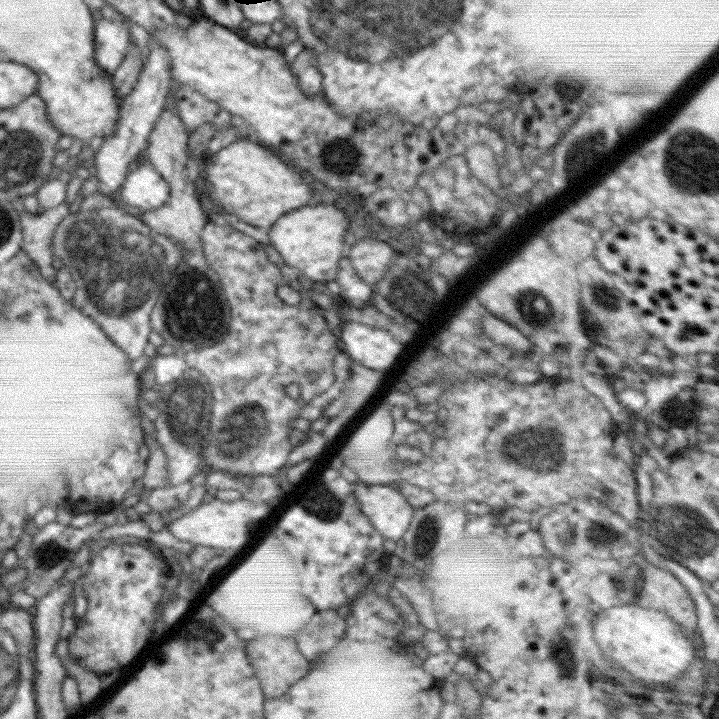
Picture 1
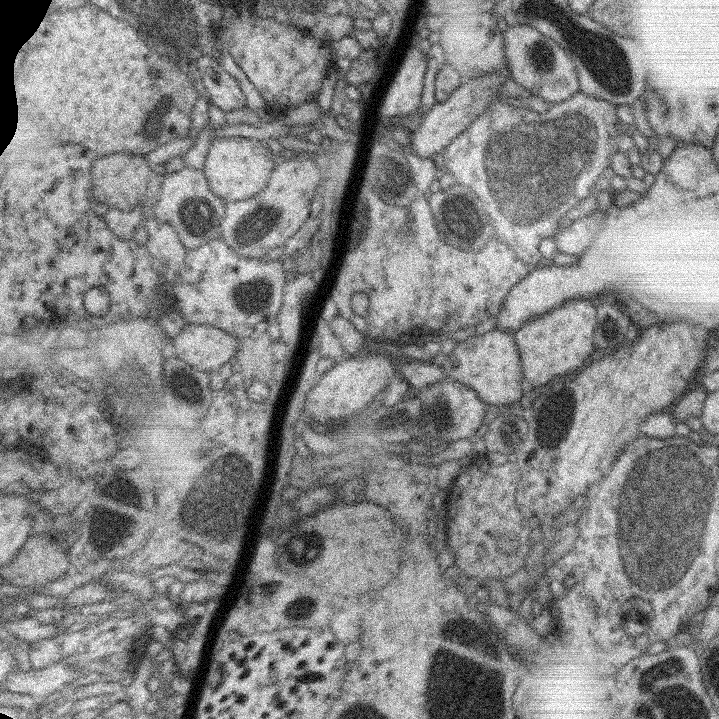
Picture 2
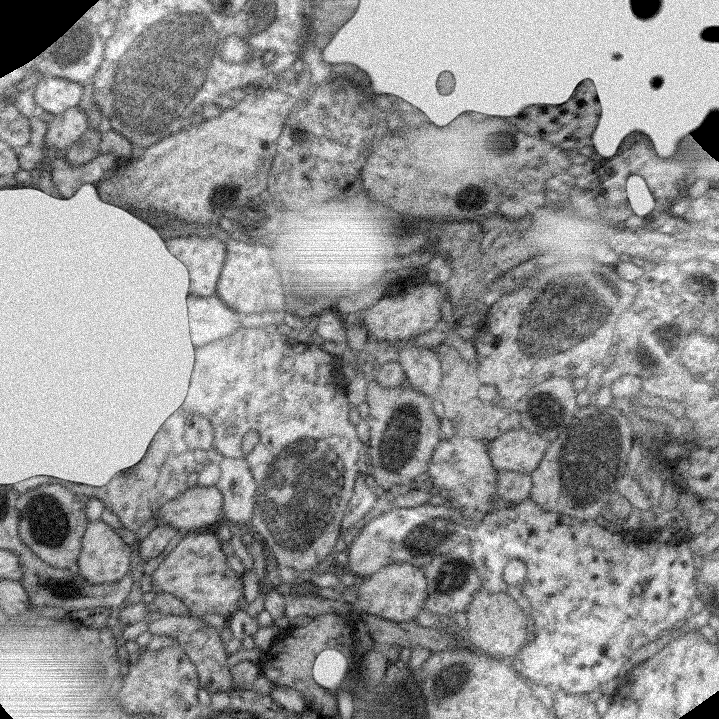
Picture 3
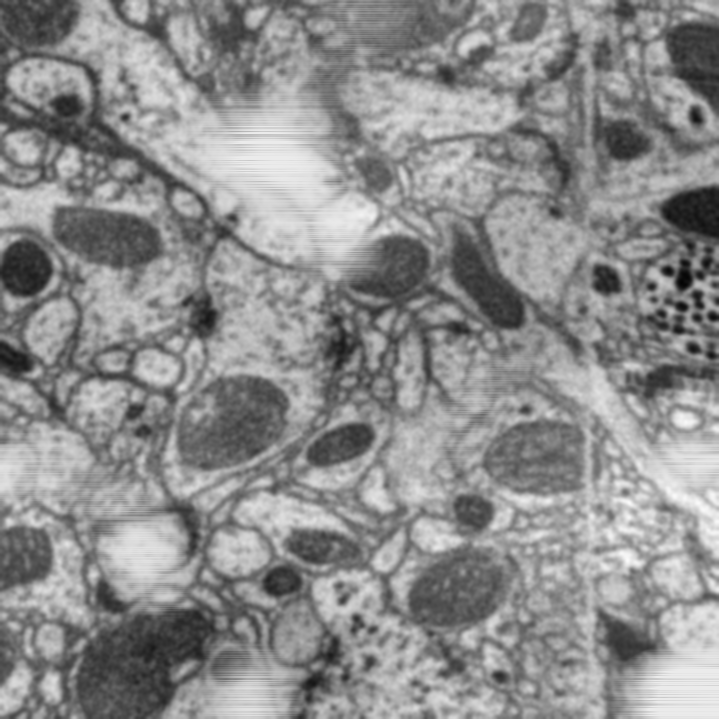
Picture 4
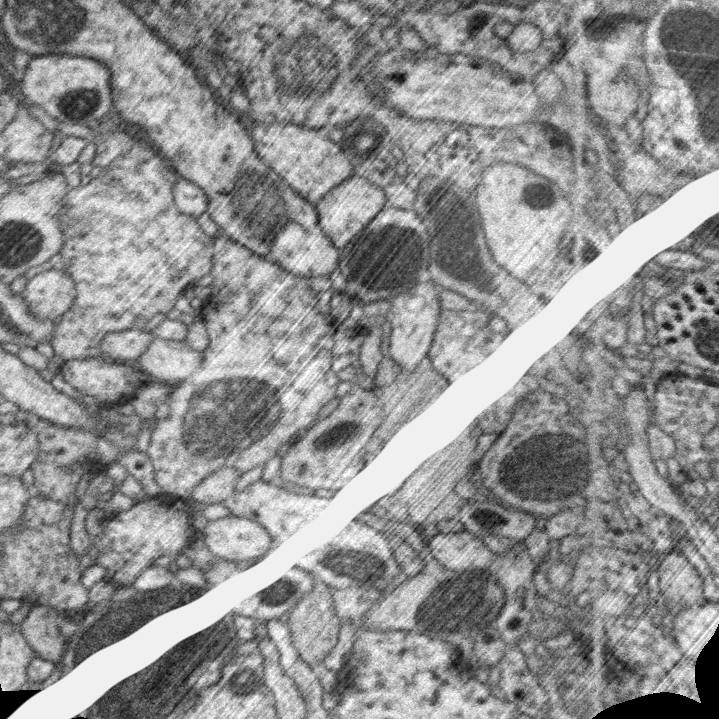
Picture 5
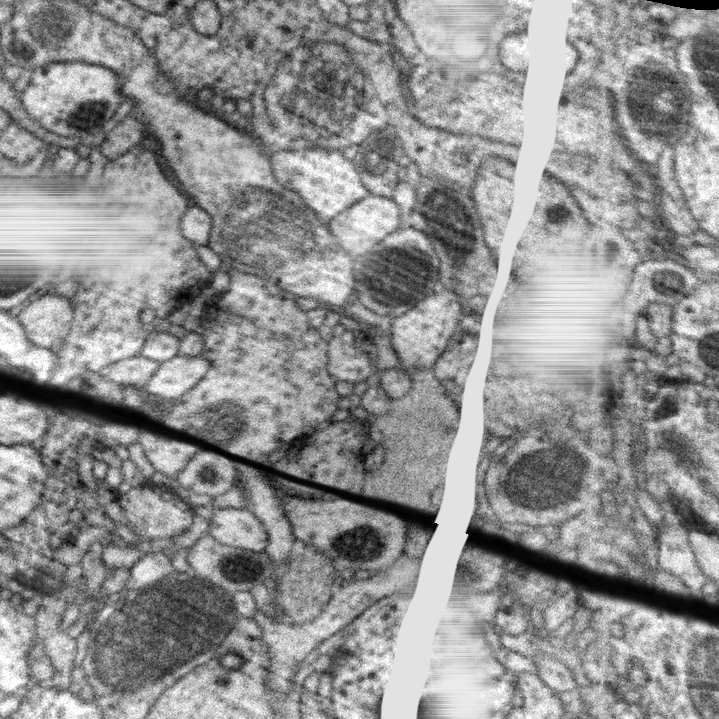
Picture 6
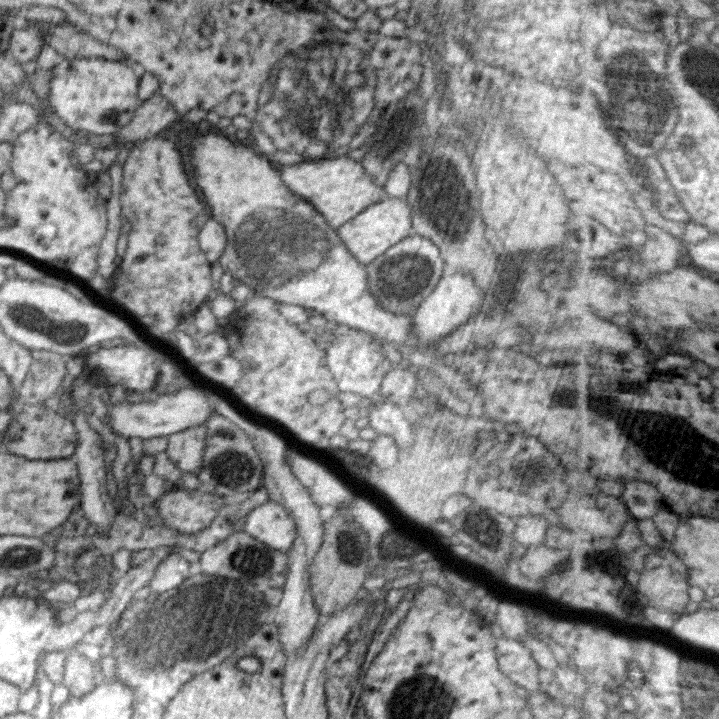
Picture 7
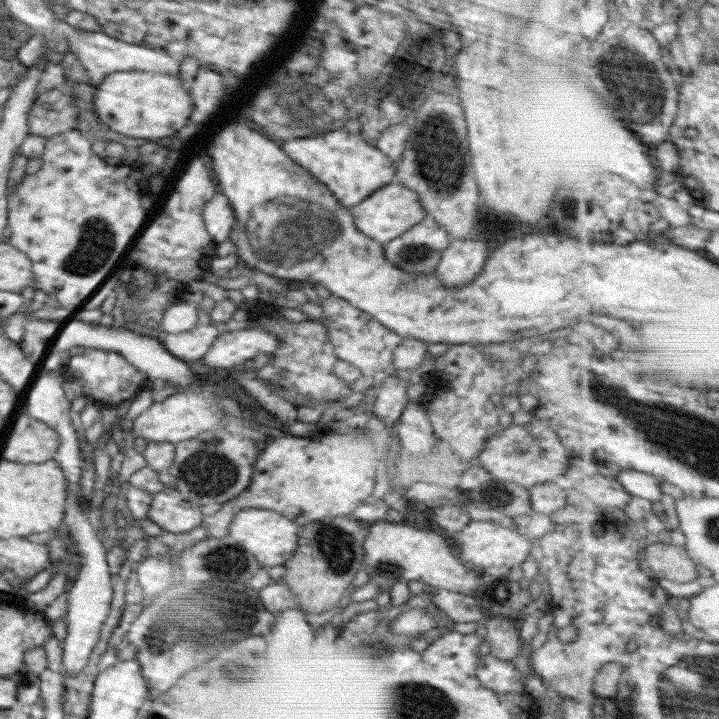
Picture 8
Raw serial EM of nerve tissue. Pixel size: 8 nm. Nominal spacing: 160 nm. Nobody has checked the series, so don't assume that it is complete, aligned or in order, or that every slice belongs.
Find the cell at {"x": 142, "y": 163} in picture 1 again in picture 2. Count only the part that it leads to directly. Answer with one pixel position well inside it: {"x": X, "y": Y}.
{"x": 575, "y": 240}

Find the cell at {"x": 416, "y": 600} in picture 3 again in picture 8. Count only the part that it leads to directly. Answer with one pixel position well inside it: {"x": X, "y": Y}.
{"x": 271, "y": 538}

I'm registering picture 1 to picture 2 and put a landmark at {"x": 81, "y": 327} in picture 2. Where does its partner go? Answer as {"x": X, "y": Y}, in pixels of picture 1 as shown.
{"x": 424, "y": 630}

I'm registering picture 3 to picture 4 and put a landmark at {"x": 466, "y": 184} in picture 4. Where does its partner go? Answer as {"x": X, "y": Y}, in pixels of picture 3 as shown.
{"x": 325, "y": 157}

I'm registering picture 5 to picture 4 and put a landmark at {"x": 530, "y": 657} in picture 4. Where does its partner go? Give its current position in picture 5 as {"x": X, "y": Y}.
{"x": 538, "y": 668}

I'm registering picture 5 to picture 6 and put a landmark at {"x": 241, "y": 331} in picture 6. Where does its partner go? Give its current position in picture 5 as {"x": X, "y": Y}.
{"x": 253, "y": 320}

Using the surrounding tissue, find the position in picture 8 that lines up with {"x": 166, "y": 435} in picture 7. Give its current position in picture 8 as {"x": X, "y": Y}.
{"x": 142, "y": 444}

